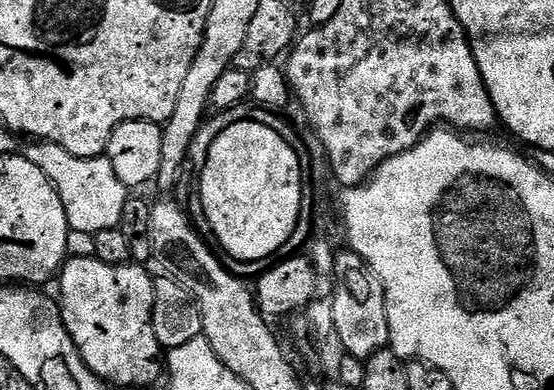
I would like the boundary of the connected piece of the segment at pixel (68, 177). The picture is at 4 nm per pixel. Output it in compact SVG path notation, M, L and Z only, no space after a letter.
M31 142L28 148L22 149L22 156L29 158L33 166L41 166L45 178L54 184L61 202L65 206L67 227L72 233L84 232L87 238L94 237L96 232L117 228L125 202L129 199L129 190L117 178L112 163L106 155L93 158L77 158L77 154L69 154L56 144Z

